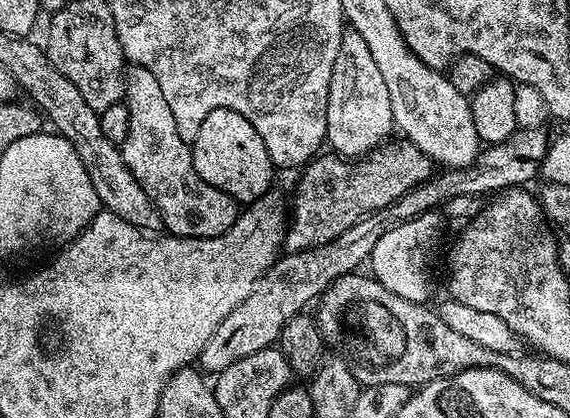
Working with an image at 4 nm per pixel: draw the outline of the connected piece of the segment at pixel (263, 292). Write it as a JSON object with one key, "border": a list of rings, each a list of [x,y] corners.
{"border":[[[521,128],[518,129],[504,142],[498,144],[491,144],[485,147],[478,155],[475,162],[471,163],[466,168],[453,168],[439,171],[440,174],[435,173],[425,180],[422,184],[418,184],[412,191],[408,191],[397,199],[396,202],[390,203],[387,207],[382,207],[378,211],[370,212],[369,215],[359,217],[358,221],[338,235],[335,239],[330,240],[320,247],[312,247],[306,251],[283,253],[274,264],[268,268],[257,279],[255,286],[252,286],[252,291],[248,294],[236,309],[228,314],[224,321],[216,326],[216,331],[205,342],[204,350],[198,354],[197,363],[203,371],[210,371],[211,374],[223,372],[228,366],[242,358],[246,358],[249,354],[254,354],[257,350],[271,347],[277,343],[278,336],[282,331],[284,325],[293,318],[299,315],[308,302],[314,301],[321,297],[321,295],[334,283],[334,280],[340,276],[351,275],[361,263],[362,265],[369,259],[372,252],[372,247],[376,246],[376,242],[380,240],[382,234],[386,234],[394,225],[398,225],[402,221],[411,220],[424,212],[435,211],[439,209],[446,202],[450,201],[452,197],[466,197],[466,196],[484,196],[489,194],[496,194],[500,191],[506,191],[507,188],[523,187],[529,185],[529,181],[535,176],[539,175],[541,160],[547,154],[550,143],[550,136],[547,136],[547,131],[544,128]]]}

